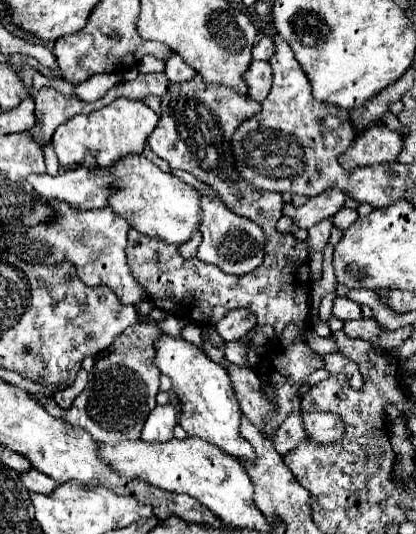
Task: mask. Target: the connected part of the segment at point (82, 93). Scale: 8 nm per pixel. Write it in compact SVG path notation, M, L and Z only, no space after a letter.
M97 74L97 76L89 78L87 82L77 84L77 88L73 88L73 92L77 98L91 102L91 100L99 100L111 86L115 86L119 82L121 82L119 74Z

